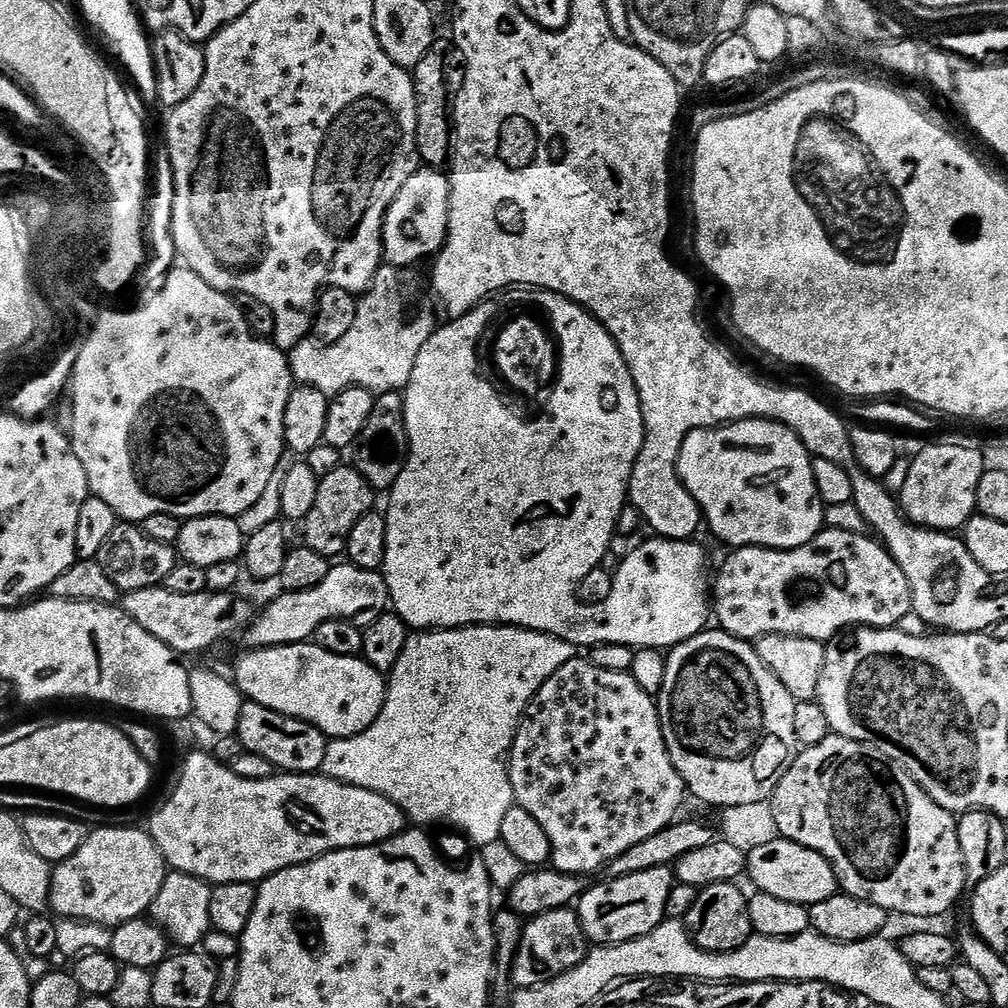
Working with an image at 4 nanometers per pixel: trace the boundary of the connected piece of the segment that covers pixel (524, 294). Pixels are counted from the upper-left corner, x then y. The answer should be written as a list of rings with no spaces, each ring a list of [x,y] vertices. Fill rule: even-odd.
[[[512,290],[512,291],[509,291],[509,292],[508,292],[508,293],[507,293],[507,295],[505,295],[505,296],[504,296],[504,297],[503,297],[503,299],[504,299],[504,298],[505,298],[505,300],[504,300],[504,304],[505,304],[505,305],[504,305],[504,304],[499,304],[499,302],[498,302],[498,301],[499,301],[499,299],[496,299],[496,298],[489,298],[489,299],[487,299],[487,300],[485,300],[485,301],[484,301],[484,303],[483,303],[483,304],[480,304],[480,305],[479,305],[479,306],[477,306],[477,308],[471,308],[471,309],[470,309],[470,311],[468,311],[468,312],[467,312],[467,314],[466,314],[466,315],[465,315],[465,316],[459,316],[459,317],[458,317],[458,319],[456,319],[456,320],[448,320],[448,321],[447,321],[447,322],[444,322],[444,323],[441,323],[441,324],[440,324],[440,325],[439,325],[439,327],[437,327],[437,330],[436,330],[436,332],[435,332],[435,333],[434,333],[434,334],[433,334],[433,336],[432,336],[432,337],[430,337],[430,339],[429,339],[429,341],[428,341],[428,342],[426,342],[426,346],[423,346],[423,348],[422,348],[422,350],[421,350],[421,353],[420,353],[420,354],[418,354],[418,360],[417,360],[417,362],[416,362],[416,363],[414,363],[414,370],[413,370],[413,373],[412,373],[412,375],[410,375],[410,380],[409,380],[409,382],[408,382],[408,385],[407,385],[407,387],[406,387],[406,388],[404,388],[404,389],[403,389],[403,392],[402,392],[402,395],[403,395],[403,397],[404,397],[404,417],[405,417],[405,418],[406,418],[406,430],[407,430],[407,431],[408,431],[408,461],[407,461],[407,462],[406,462],[406,466],[405,466],[405,467],[404,467],[404,469],[403,469],[403,470],[402,470],[402,474],[401,474],[401,475],[400,475],[400,477],[399,477],[399,478],[398,478],[398,482],[397,482],[397,483],[396,483],[396,485],[395,485],[395,486],[394,486],[394,487],[392,487],[392,489],[391,489],[391,490],[390,490],[390,495],[389,495],[389,496],[392,496],[392,497],[390,497],[390,498],[389,498],[389,500],[388,500],[388,512],[387,512],[387,511],[386,511],[386,515],[385,515],[385,516],[384,516],[384,521],[385,521],[385,522],[386,522],[386,558],[385,558],[385,559],[384,559],[384,566],[383,566],[383,569],[382,569],[382,571],[383,571],[383,573],[384,573],[384,581],[385,581],[385,582],[386,582],[386,586],[387,586],[387,587],[388,587],[388,598],[389,598],[389,601],[390,601],[390,604],[391,604],[391,607],[392,607],[392,608],[393,608],[393,609],[394,609],[394,611],[395,611],[395,613],[396,613],[396,615],[397,615],[397,616],[401,616],[401,617],[402,617],[402,619],[403,619],[403,620],[404,620],[404,623],[405,623],[405,624],[407,624],[407,625],[408,625],[408,627],[409,627],[409,629],[412,629],[412,630],[443,630],[443,629],[446,629],[446,628],[470,628],[470,627],[473,627],[473,626],[496,626],[496,625],[500,625],[500,626],[507,626],[507,627],[510,627],[510,628],[525,628],[525,629],[526,629],[526,630],[527,630],[527,632],[545,632],[545,634],[546,634],[546,635],[547,635],[547,636],[553,636],[553,637],[554,637],[554,638],[562,638],[562,639],[563,639],[563,640],[565,640],[565,641],[566,641],[566,642],[568,642],[568,643],[569,643],[569,644],[570,644],[570,645],[574,645],[574,646],[575,646],[575,647],[576,647],[576,648],[577,648],[577,649],[578,649],[578,650],[584,650],[584,648],[585,648],[585,650],[591,650],[591,649],[593,649],[593,648],[595,648],[595,647],[596,647],[596,646],[598,646],[598,645],[626,645],[626,646],[628,646],[628,647],[629,647],[629,648],[634,648],[634,649],[637,649],[637,648],[659,648],[659,649],[661,649],[661,650],[670,650],[670,649],[672,649],[672,648],[674,648],[674,647],[676,647],[676,646],[677,646],[677,645],[679,645],[679,644],[681,644],[681,643],[682,643],[682,642],[684,642],[684,641],[688,641],[688,640],[689,640],[689,639],[690,639],[690,638],[692,638],[692,637],[694,637],[694,636],[697,636],[697,635],[698,635],[698,633],[700,633],[700,632],[703,632],[703,631],[705,631],[705,630],[706,630],[706,629],[707,629],[707,626],[708,626],[708,625],[709,625],[709,624],[707,624],[707,622],[708,622],[708,620],[709,620],[709,622],[710,622],[710,617],[711,617],[711,614],[712,614],[712,599],[711,599],[711,589],[712,589],[712,586],[711,586],[711,583],[710,583],[710,572],[709,572],[709,576],[708,576],[708,562],[707,562],[707,560],[706,560],[706,554],[705,554],[705,552],[704,552],[704,550],[703,550],[703,548],[702,548],[702,547],[700,547],[700,546],[698,546],[698,545],[696,545],[696,542],[695,542],[695,541],[692,541],[692,540],[691,540],[691,541],[673,541],[673,540],[665,540],[665,539],[663,539],[663,538],[651,538],[651,539],[652,539],[652,540],[650,540],[650,541],[648,541],[648,542],[646,542],[646,543],[644,543],[644,544],[642,544],[642,545],[640,545],[640,546],[638,546],[638,547],[636,547],[636,548],[635,548],[635,549],[634,549],[634,550],[633,550],[633,551],[632,551],[632,552],[631,552],[631,553],[630,553],[630,554],[629,554],[629,555],[628,555],[628,556],[627,556],[627,554],[626,554],[626,555],[625,555],[625,556],[624,556],[624,557],[623,557],[623,558],[622,558],[622,559],[621,559],[621,562],[620,562],[620,565],[619,565],[619,567],[618,567],[618,568],[617,568],[617,569],[616,569],[616,571],[615,571],[615,572],[614,572],[614,573],[613,573],[613,580],[612,580],[612,586],[611,586],[611,590],[610,590],[610,595],[609,595],[609,597],[607,597],[607,598],[606,598],[606,599],[605,599],[605,601],[604,601],[604,602],[598,602],[598,603],[584,603],[584,602],[582,602],[582,601],[581,601],[581,600],[580,600],[580,599],[579,599],[579,598],[577,598],[577,597],[576,597],[576,591],[577,591],[577,590],[578,590],[578,586],[579,586],[579,585],[580,585],[580,580],[581,580],[581,579],[582,579],[582,578],[586,578],[586,574],[590,574],[590,570],[594,570],[594,569],[595,569],[595,568],[599,568],[599,567],[600,567],[600,563],[601,563],[601,562],[602,562],[602,556],[603,556],[603,555],[604,555],[604,554],[606,554],[606,553],[607,553],[607,552],[608,552],[608,551],[609,551],[609,550],[610,550],[610,549],[611,549],[611,548],[612,548],[612,547],[613,547],[613,544],[612,544],[612,539],[614,539],[614,538],[615,538],[615,536],[616,536],[616,532],[617,532],[617,536],[618,536],[618,529],[619,529],[619,528],[620,528],[620,527],[621,527],[621,524],[622,524],[622,517],[623,517],[623,516],[624,516],[624,515],[625,515],[625,512],[626,512],[626,505],[627,505],[627,504],[628,504],[628,503],[629,503],[629,498],[628,498],[628,483],[629,483],[629,482],[630,482],[630,474],[631,474],[631,473],[632,473],[632,471],[633,471],[633,470],[634,470],[634,462],[635,462],[635,461],[636,461],[636,459],[637,459],[637,458],[638,458],[638,454],[639,454],[639,453],[640,453],[640,451],[641,451],[641,450],[642,450],[642,442],[643,442],[643,441],[644,441],[644,419],[643,419],[643,418],[642,418],[642,406],[641,406],[641,405],[640,405],[640,399],[639,399],[639,398],[638,398],[638,390],[637,390],[637,389],[636,389],[636,387],[635,387],[635,386],[634,386],[634,378],[633,378],[633,377],[632,377],[632,375],[631,375],[631,374],[630,374],[630,370],[629,370],[629,369],[628,369],[628,367],[627,367],[627,366],[626,366],[626,362],[625,362],[625,361],[624,361],[624,359],[623,359],[623,358],[622,358],[622,354],[621,354],[621,353],[620,353],[620,351],[619,351],[619,350],[618,350],[618,346],[617,346],[617,345],[616,345],[616,343],[615,343],[615,342],[614,342],[614,338],[613,338],[613,337],[612,337],[612,335],[610,335],[610,333],[609,333],[609,332],[608,332],[608,331],[607,331],[607,330],[605,330],[605,329],[604,329],[604,327],[602,327],[602,326],[601,326],[601,325],[600,325],[600,323],[598,323],[598,321],[597,321],[597,320],[596,320],[596,319],[594,319],[594,317],[593,317],[593,316],[591,316],[591,315],[590,315],[590,314],[589,314],[589,313],[588,313],[588,312],[587,312],[587,311],[586,311],[586,310],[585,310],[585,308],[581,308],[581,307],[580,307],[580,305],[578,305],[578,304],[575,304],[575,303],[574,303],[574,302],[573,302],[573,300],[567,300],[567,299],[566,299],[566,298],[565,298],[565,297],[564,297],[564,296],[557,296],[557,295],[556,295],[556,293],[554,293],[554,292],[546,292],[546,291],[543,291],[543,290],[524,290],[524,291],[520,291],[520,290]],[[520,303],[524,303],[524,312],[522,312],[522,322],[532,322],[532,324],[534,324],[534,326],[536,326],[536,328],[538,328],[538,330],[540,330],[540,332],[542,332],[542,336],[544,336],[544,340],[546,340],[546,344],[548,344],[548,348],[550,348],[550,350],[552,350],[552,352],[554,352],[554,358],[552,358],[552,360],[554,360],[554,364],[552,364],[552,370],[550,370],[550,376],[544,376],[544,380],[542,380],[542,382],[540,382],[540,384],[538,384],[538,386],[536,386],[536,388],[534,388],[534,390],[524,390],[524,388],[520,388],[520,386],[516,386],[516,384],[512,384],[512,382],[506,382],[506,378],[504,378],[504,376],[502,376],[502,374],[497,374],[497,373],[496,373],[496,372],[494,372],[494,362],[490,362],[490,346],[494,346],[494,345],[495,345],[495,344],[496,344],[496,343],[498,343],[498,336],[496,336],[496,332],[500,332],[500,331],[502,331],[502,330],[503,330],[503,328],[508,328],[508,327],[510,327],[510,326],[511,326],[511,324],[512,324],[512,312],[511,312],[511,310],[510,310],[510,309],[508,309],[508,308],[516,308],[516,307],[518,307],[518,306],[519,306],[519,304],[520,304]]]

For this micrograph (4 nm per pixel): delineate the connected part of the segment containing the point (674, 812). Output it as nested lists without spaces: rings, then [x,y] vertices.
[[[577,658],[566,662],[547,682],[534,694],[530,706],[526,706],[524,717],[516,731],[516,737],[512,743],[512,753],[508,755],[508,773],[510,774],[510,786],[515,807],[526,810],[542,826],[542,834],[550,842],[551,867],[558,872],[565,872],[568,876],[587,877],[587,872],[596,872],[599,868],[607,869],[630,846],[638,846],[638,842],[646,842],[646,838],[654,838],[658,830],[666,830],[666,826],[676,823],[681,815],[680,807],[686,800],[686,789],[682,782],[682,774],[674,766],[670,758],[670,750],[666,750],[666,738],[662,734],[662,722],[657,701],[627,672],[615,672],[614,670],[602,670],[594,666],[591,659]]]

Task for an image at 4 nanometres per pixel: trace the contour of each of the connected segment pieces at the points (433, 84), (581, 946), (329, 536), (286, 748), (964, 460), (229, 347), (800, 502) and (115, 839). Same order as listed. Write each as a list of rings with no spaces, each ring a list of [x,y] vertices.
[[[433,43],[432,49],[425,54],[422,62],[414,70],[412,81],[416,91],[416,154],[427,167],[437,170],[443,169],[449,163],[452,151],[452,101],[454,93],[464,84],[464,61],[460,49],[455,43]]]
[[[571,907],[550,910],[541,916],[531,917],[523,925],[510,975],[517,989],[542,986],[564,972],[575,973],[589,951],[590,941],[586,938],[582,922],[576,917],[575,911]]]
[[[341,466],[330,470],[330,474],[321,476],[314,506],[302,522],[303,547],[315,550],[317,554],[329,558],[343,557],[348,551],[348,539],[351,532],[354,531],[355,524],[365,514],[373,511],[375,504],[372,503],[375,502],[376,496],[377,493],[370,486],[370,482],[366,482],[366,478],[362,478],[362,474],[358,474],[355,466],[348,466],[348,468]]]
[[[244,702],[239,705],[235,736],[242,742],[244,751],[266,758],[266,762],[270,762],[273,769],[279,770],[281,773],[316,774],[324,767],[329,737],[325,736],[322,730],[315,728],[313,724],[307,724],[298,718],[283,716],[261,704]]]
[[[928,444],[912,460],[908,473],[904,476],[904,485],[898,491],[898,503],[901,512],[921,528],[934,528],[937,532],[955,533],[963,529],[976,512],[978,482],[986,470],[986,456],[979,448],[967,448],[964,444]]]
[[[173,266],[164,279],[160,296],[157,296],[156,300],[148,296],[146,303],[142,305],[144,312],[140,312],[139,315],[133,312],[133,310],[126,310],[126,312],[101,311],[96,322],[91,325],[90,329],[92,329],[92,333],[89,334],[88,341],[83,341],[80,344],[78,362],[72,371],[72,379],[70,381],[70,396],[72,392],[72,428],[70,427],[70,439],[74,454],[78,454],[78,462],[82,462],[82,470],[86,470],[89,493],[102,498],[102,502],[106,502],[106,506],[110,506],[110,510],[114,510],[117,517],[124,522],[143,522],[146,518],[150,518],[150,514],[170,514],[171,516],[176,516],[181,522],[193,520],[199,516],[238,517],[246,510],[250,510],[250,506],[254,506],[254,502],[258,502],[258,498],[264,493],[266,486],[270,483],[270,478],[274,478],[274,470],[278,470],[278,462],[285,459],[286,456],[284,419],[286,418],[286,402],[290,402],[290,394],[294,387],[289,357],[286,355],[285,349],[276,347],[271,339],[261,338],[250,330],[248,323],[242,318],[242,310],[236,305],[235,299],[229,293],[214,290],[214,286],[210,286],[210,282],[198,278],[198,274],[194,274],[194,270],[190,270],[189,268]]]
[[[737,420],[725,424],[719,428],[699,428],[688,436],[684,437],[680,457],[676,463],[676,476],[684,483],[684,488],[696,499],[695,507],[702,513],[706,521],[706,528],[713,532],[724,544],[732,544],[733,549],[737,548],[770,548],[783,550],[785,548],[797,548],[806,546],[825,527],[824,509],[826,505],[820,501],[818,486],[814,486],[814,470],[812,469],[813,457],[804,448],[804,443],[796,437],[784,424],[778,424],[774,420]]]
[[[92,828],[88,836],[60,864],[52,869],[52,889],[48,895],[51,911],[65,920],[103,924],[111,930],[131,920],[139,920],[151,909],[166,875],[164,856],[147,831],[136,828]]]

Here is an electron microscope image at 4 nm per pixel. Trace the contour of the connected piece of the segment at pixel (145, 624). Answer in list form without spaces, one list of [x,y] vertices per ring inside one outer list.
[[[147,588],[125,592],[122,596],[122,610],[146,634],[154,634],[158,642],[170,646],[177,654],[204,652],[231,636],[239,637],[248,631],[254,619],[254,608],[248,600],[239,600],[232,592],[210,592],[202,594],[170,594],[165,588]]]

